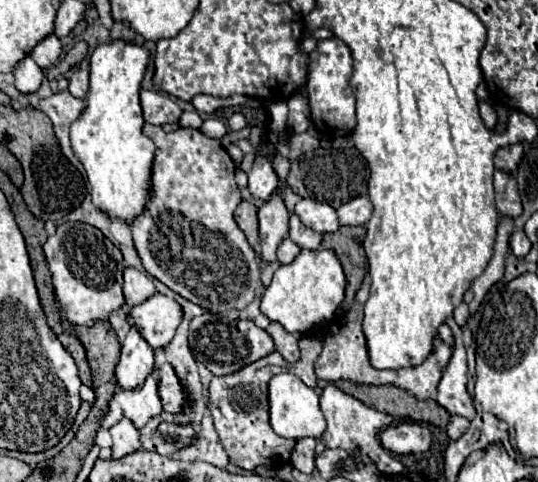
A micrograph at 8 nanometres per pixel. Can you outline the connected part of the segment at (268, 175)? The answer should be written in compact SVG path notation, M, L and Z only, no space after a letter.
M257 155L255 157L255 163L253 163L253 169L249 171L249 191L255 199L261 199L261 201L267 201L273 191L277 189L277 175L269 163L267 157L263 155Z

